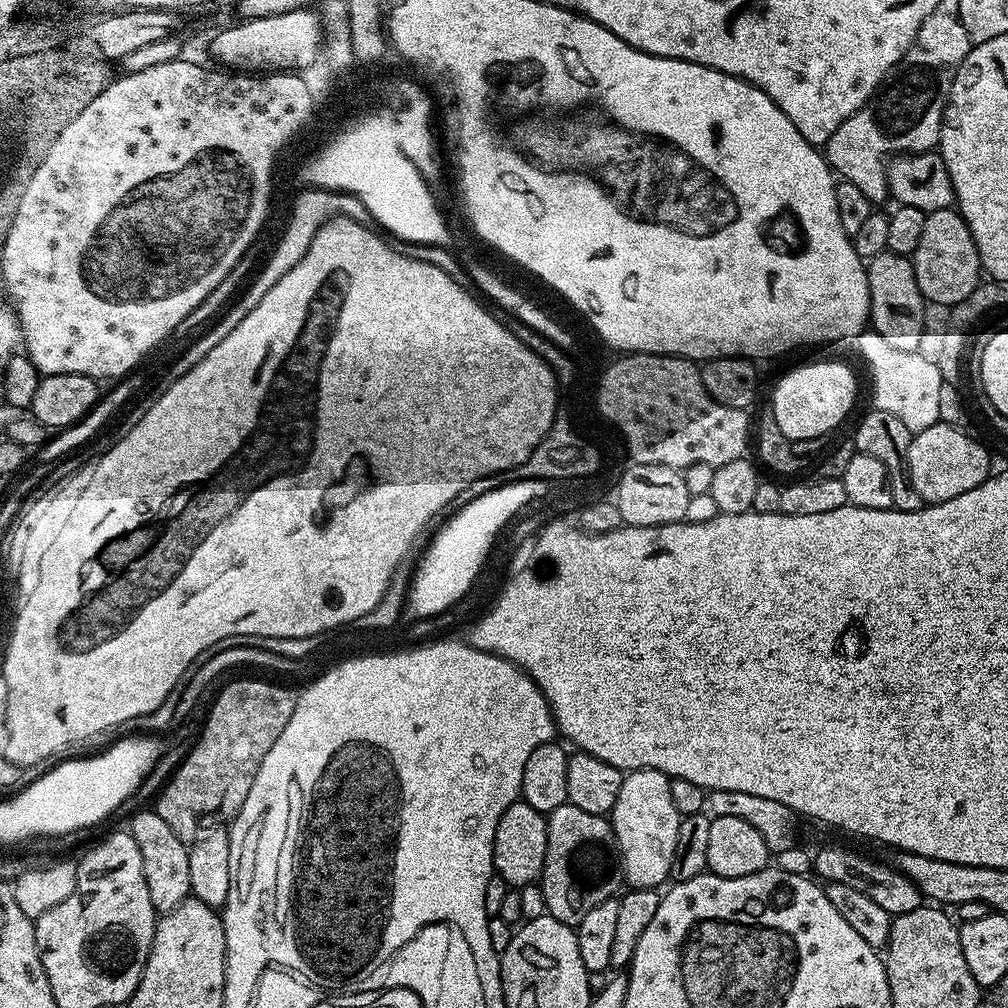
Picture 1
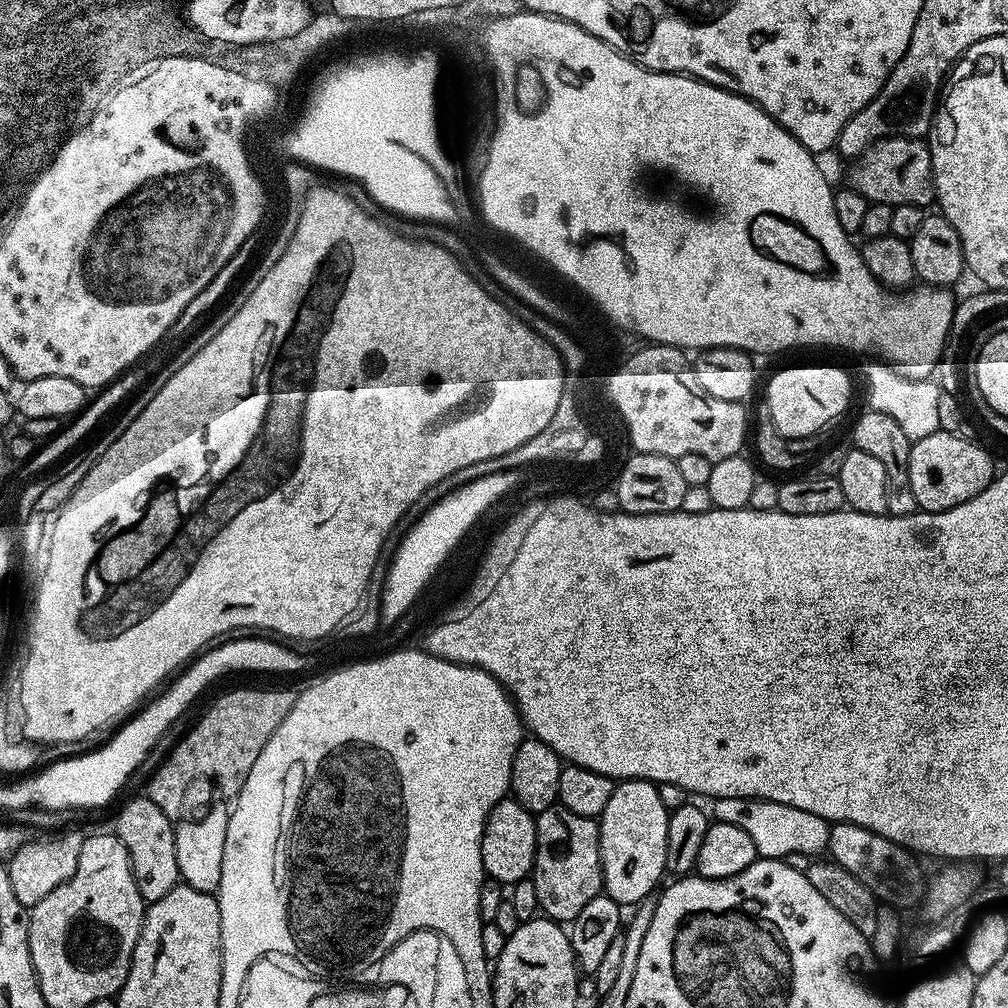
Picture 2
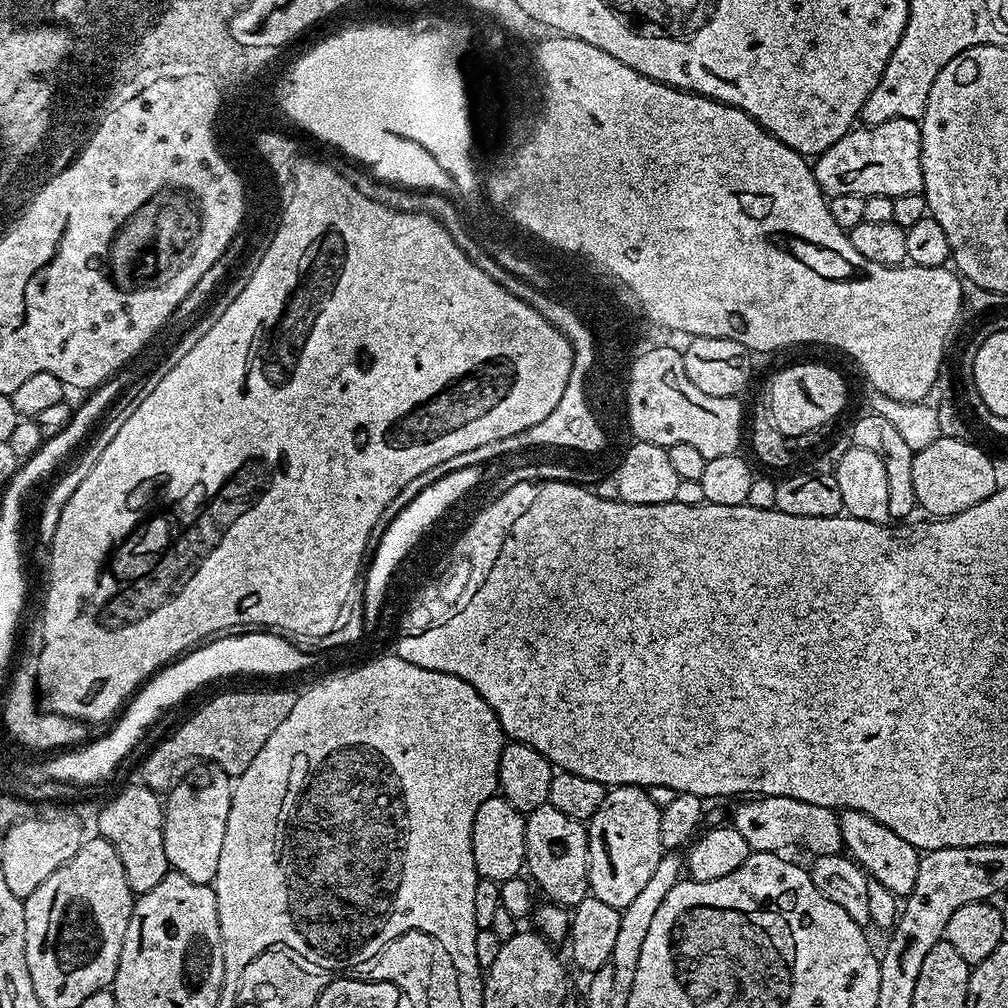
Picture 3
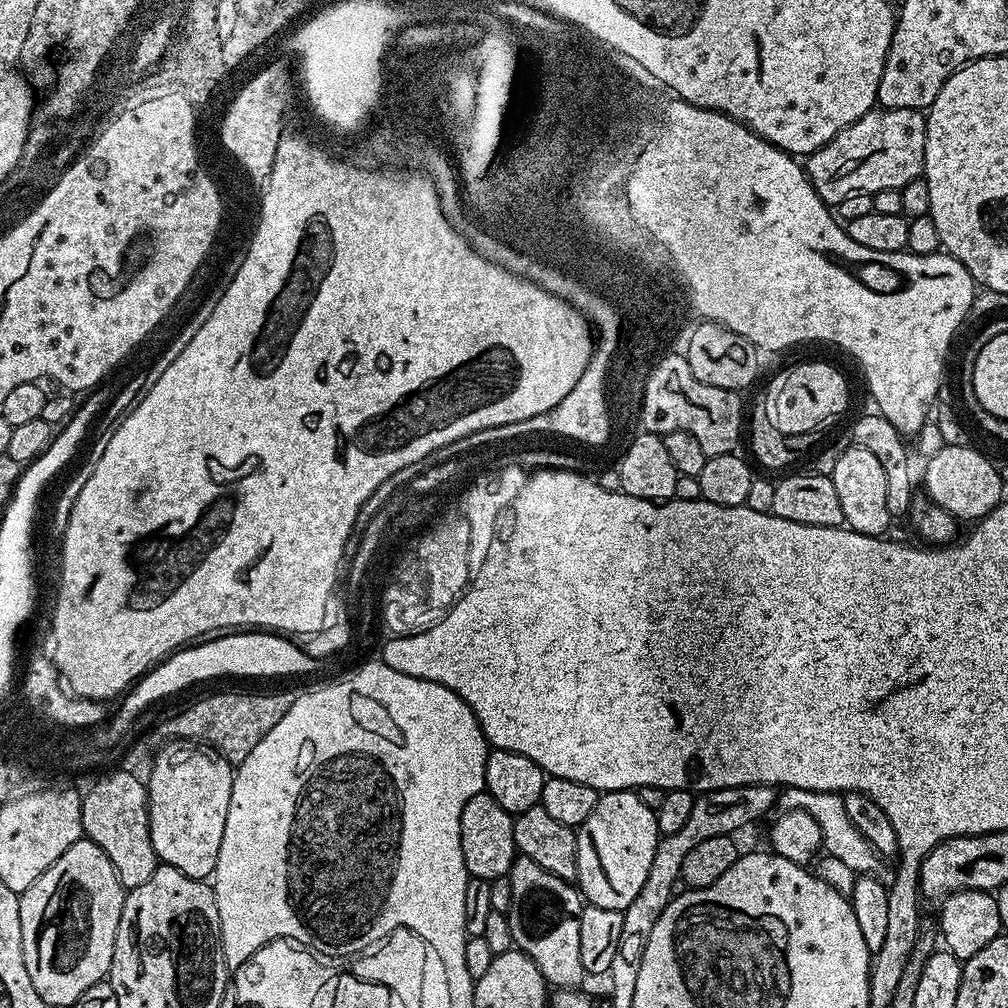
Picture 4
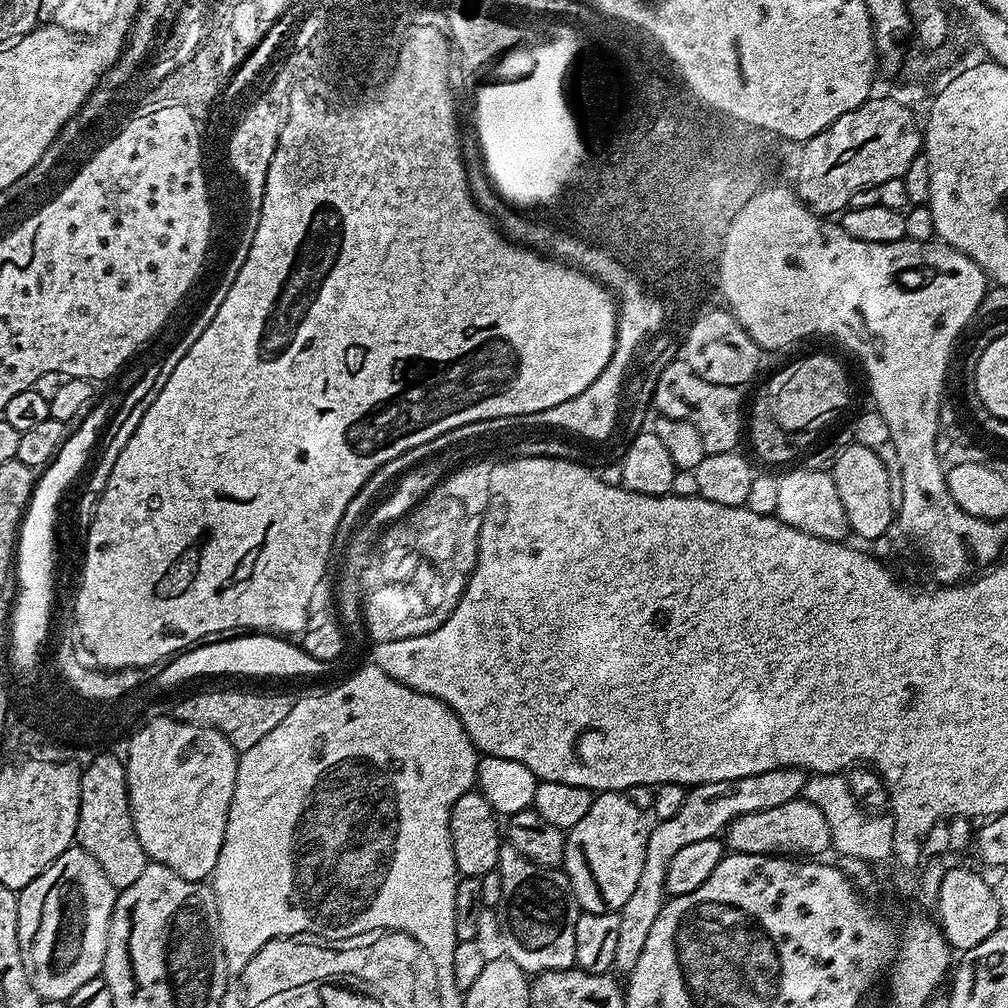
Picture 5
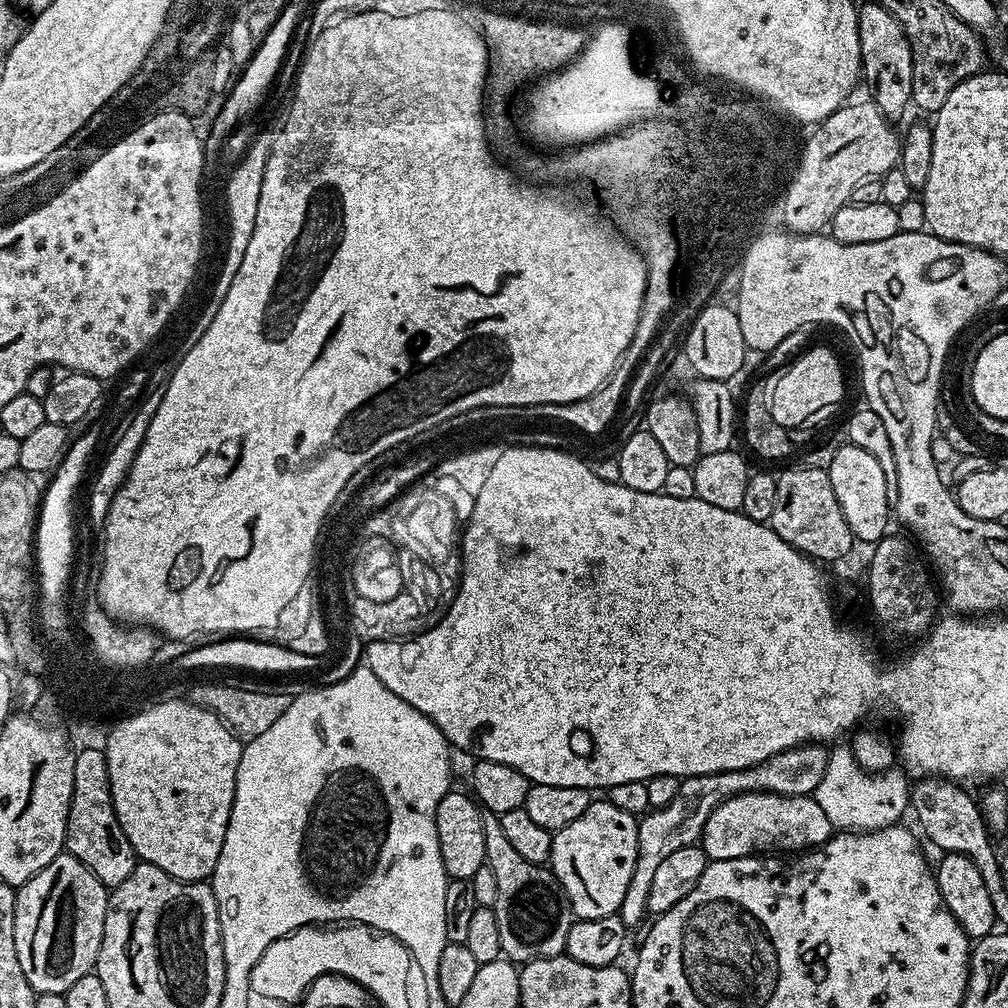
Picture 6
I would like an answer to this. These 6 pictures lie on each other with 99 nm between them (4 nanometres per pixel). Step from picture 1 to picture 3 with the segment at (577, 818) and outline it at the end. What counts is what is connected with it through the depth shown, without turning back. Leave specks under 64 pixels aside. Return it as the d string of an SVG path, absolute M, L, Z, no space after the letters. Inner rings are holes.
M550 803L538 806L527 813L526 826L526 872L531 883L545 892L553 904L563 905L571 910L590 894L588 887L588 830L583 820L570 818L562 810L554 810Z

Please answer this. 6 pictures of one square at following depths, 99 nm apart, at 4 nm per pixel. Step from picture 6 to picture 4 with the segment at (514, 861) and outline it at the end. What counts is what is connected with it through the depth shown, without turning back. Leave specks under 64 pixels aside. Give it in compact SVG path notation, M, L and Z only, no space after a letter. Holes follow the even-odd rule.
M528 856L517 857L508 877L512 898L506 920L513 945L539 966L546 984L558 990L579 989L588 976L581 962L580 918L584 900L579 889Z

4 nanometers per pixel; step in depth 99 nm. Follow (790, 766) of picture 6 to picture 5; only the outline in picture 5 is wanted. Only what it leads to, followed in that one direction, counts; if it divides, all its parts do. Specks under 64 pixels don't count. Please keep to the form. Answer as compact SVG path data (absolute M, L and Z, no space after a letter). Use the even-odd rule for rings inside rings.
M775 768L766 770L766 774L754 774L726 782L706 782L689 787L686 802L682 802L682 810L678 810L674 818L666 818L651 825L646 842L646 862L642 866L642 878L638 878L638 886L634 886L634 894L630 894L626 906L619 910L618 954L615 967L621 968L624 974L630 974L634 966L638 966L638 958L642 958L642 946L646 946L646 938L650 938L650 926L654 926L654 918L658 918L660 909L666 903L664 879L670 866L670 858L674 858L674 854L678 854L682 846L719 837L728 825L740 816L754 814L758 810L774 810L774 806L801 799L805 781L805 769Z

